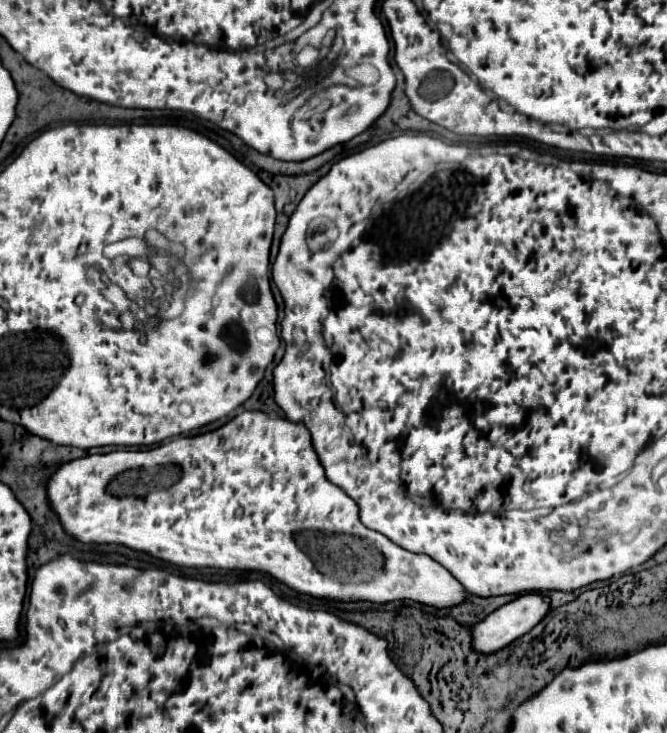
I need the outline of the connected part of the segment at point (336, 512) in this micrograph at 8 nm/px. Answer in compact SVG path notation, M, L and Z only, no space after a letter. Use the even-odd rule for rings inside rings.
M243 411L223 427L215 431L207 431L195 437L177 437L169 443L157 445L153 449L143 451L116 450L107 455L89 455L75 461L69 461L61 465L53 477L47 483L47 493L51 499L51 505L55 513L59 515L63 527L67 533L71 533L75 539L85 543L121 543L137 551L147 551L153 557L159 557L167 563L181 565L181 567L215 567L215 569L251 569L253 571L253 557L255 557L255 571L263 571L273 575L275 579L283 581L291 589L299 593L307 593L313 597L325 597L325 599L337 599L337 601L373 601L373 603L387 603L397 599L411 599L433 607L451 607L465 599L465 589L459 585L459 581L441 565L437 565L431 557L421 553L411 553L399 545L395 545L389 537L381 535L379 531L367 529L359 521L359 509L355 501L337 485L333 485L319 463L319 457L311 445L311 435L301 423L291 423L287 419L271 419L269 415L261 411ZM319 535L345 535L345 543L319 543Z

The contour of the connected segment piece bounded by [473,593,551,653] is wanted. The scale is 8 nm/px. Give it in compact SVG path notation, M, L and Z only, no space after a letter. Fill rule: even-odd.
M539 593L521 595L497 611L493 611L485 621L473 629L473 649L479 653L495 653L501 647L507 647L515 635L525 635L537 625L551 605Z

